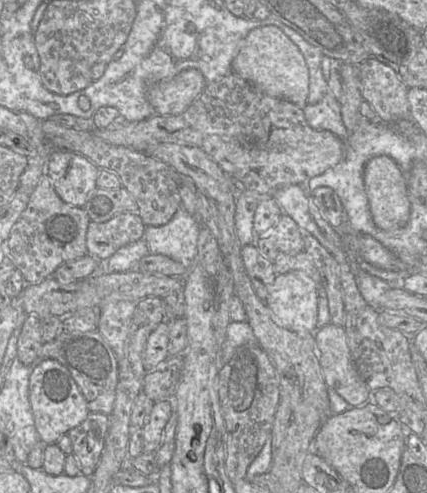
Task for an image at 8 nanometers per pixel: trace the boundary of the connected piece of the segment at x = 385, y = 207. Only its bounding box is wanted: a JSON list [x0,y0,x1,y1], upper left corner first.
[364,155,411,231]

